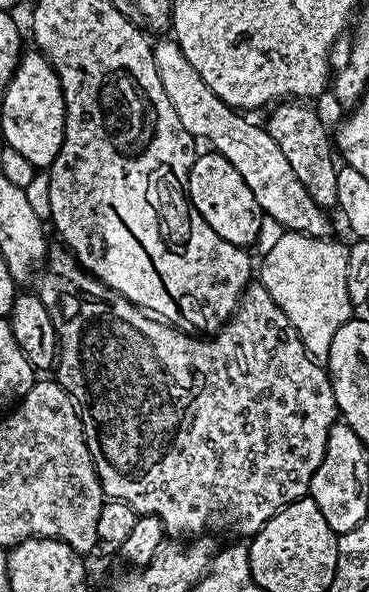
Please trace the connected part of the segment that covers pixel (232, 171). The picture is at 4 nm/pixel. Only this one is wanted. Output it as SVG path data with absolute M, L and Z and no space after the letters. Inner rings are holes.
M206 150L206 155L198 154L189 170L189 200L195 205L199 217L223 237L223 241L231 241L236 247L252 248L259 237L259 225L263 218L259 209L259 201L255 201L255 193L239 169L227 161L218 151Z

